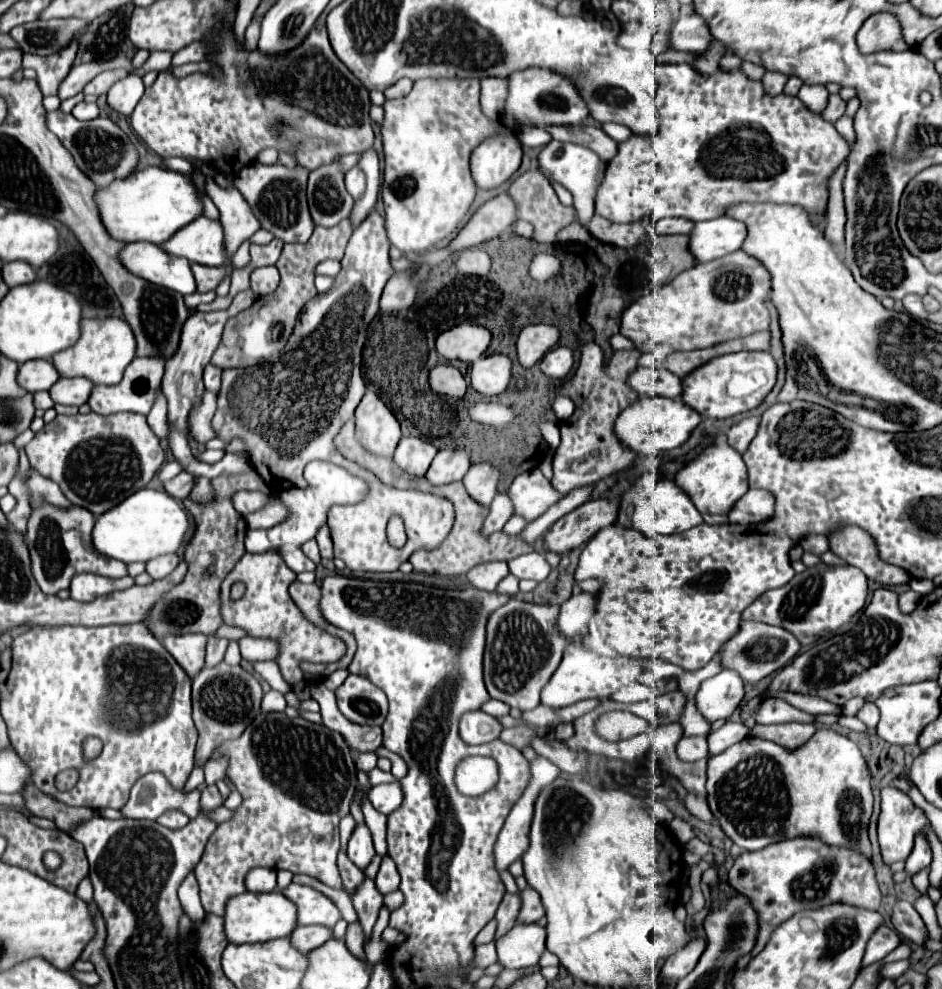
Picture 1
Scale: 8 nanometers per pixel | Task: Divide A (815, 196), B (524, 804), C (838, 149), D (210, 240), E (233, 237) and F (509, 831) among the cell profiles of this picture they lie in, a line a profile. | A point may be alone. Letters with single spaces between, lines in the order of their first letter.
A C
B F
D
E

